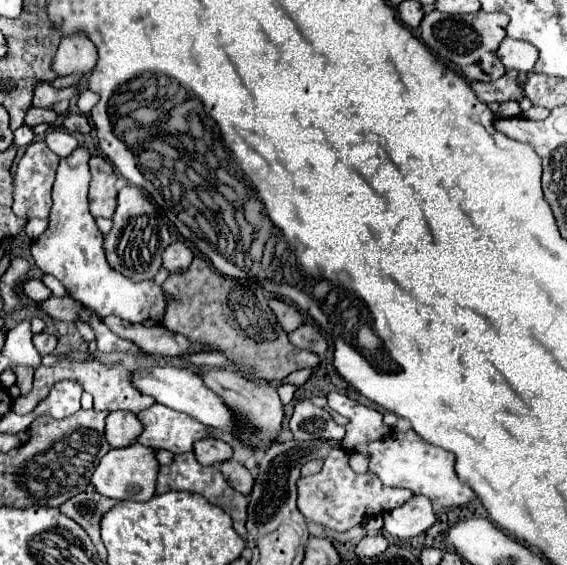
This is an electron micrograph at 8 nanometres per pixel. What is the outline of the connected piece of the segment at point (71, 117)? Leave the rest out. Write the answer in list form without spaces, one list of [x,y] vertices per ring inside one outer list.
[[[67,114],[67,118],[63,120],[63,126],[69,132],[81,132],[81,134],[87,134],[91,130],[89,120],[83,114]]]

